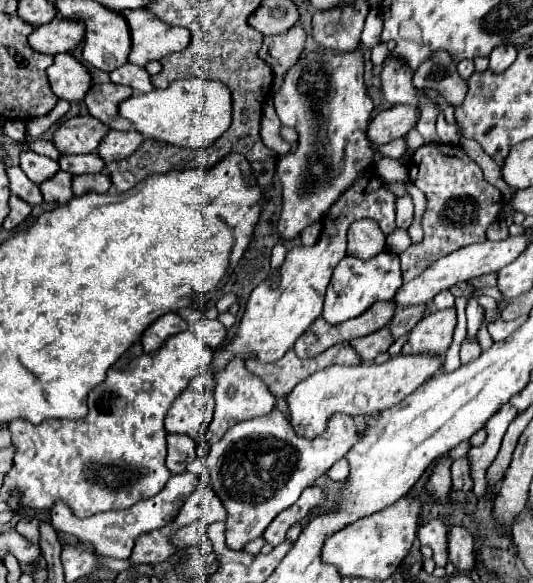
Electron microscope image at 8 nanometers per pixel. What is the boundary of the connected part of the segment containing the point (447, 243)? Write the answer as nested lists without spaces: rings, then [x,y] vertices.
[[[422,145],[408,161],[410,165],[410,181],[426,195],[426,211],[422,215],[422,229],[424,229],[424,241],[416,247],[408,247],[404,253],[400,253],[402,263],[402,275],[416,275],[416,267],[428,267],[432,265],[432,259],[440,259],[448,255],[450,251],[456,251],[464,247],[466,243],[480,243],[486,241],[486,227],[496,219],[502,207],[502,193],[484,181],[482,169],[464,153],[460,145]]]

